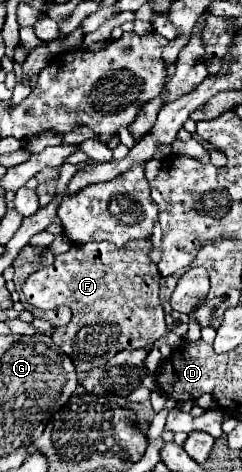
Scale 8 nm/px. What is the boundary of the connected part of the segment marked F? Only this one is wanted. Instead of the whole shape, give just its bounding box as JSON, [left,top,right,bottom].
[23,241,167,375]

